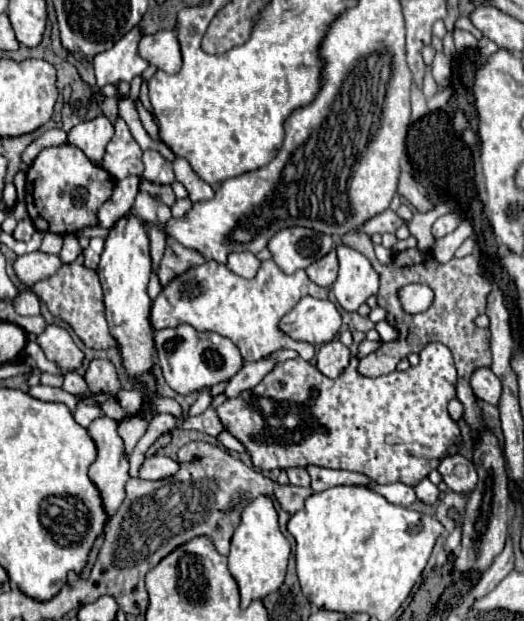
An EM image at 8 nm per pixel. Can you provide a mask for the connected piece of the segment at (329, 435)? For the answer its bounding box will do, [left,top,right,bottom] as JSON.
[216,343,462,487]

